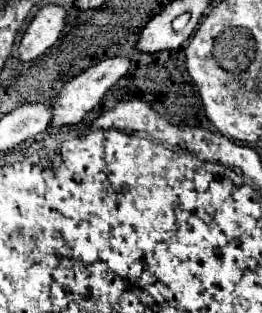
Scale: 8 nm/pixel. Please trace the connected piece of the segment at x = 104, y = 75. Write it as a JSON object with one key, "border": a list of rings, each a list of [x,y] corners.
{"border":[[[114,56],[114,58],[106,58],[94,66],[90,66],[88,70],[80,72],[78,76],[74,76],[72,80],[68,80],[64,84],[64,88],[58,92],[58,98],[54,102],[54,120],[50,126],[64,126],[64,124],[78,124],[86,112],[90,112],[94,106],[98,106],[98,102],[102,100],[102,96],[130,70],[130,60],[124,56]]]}

